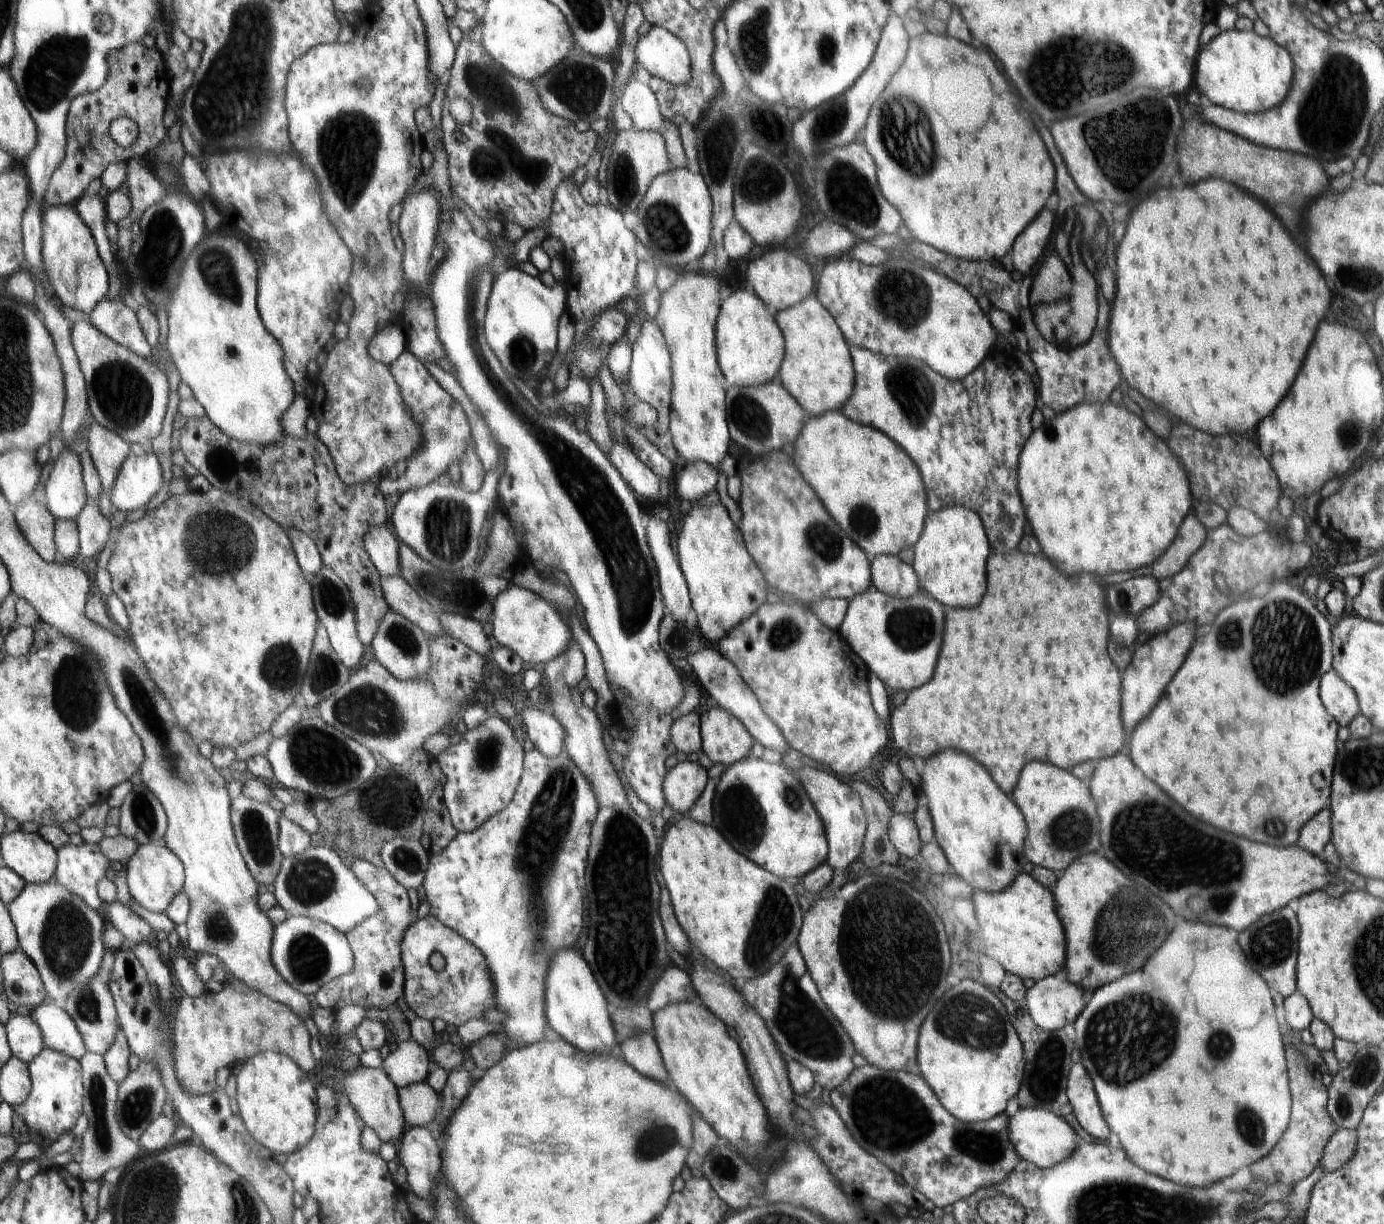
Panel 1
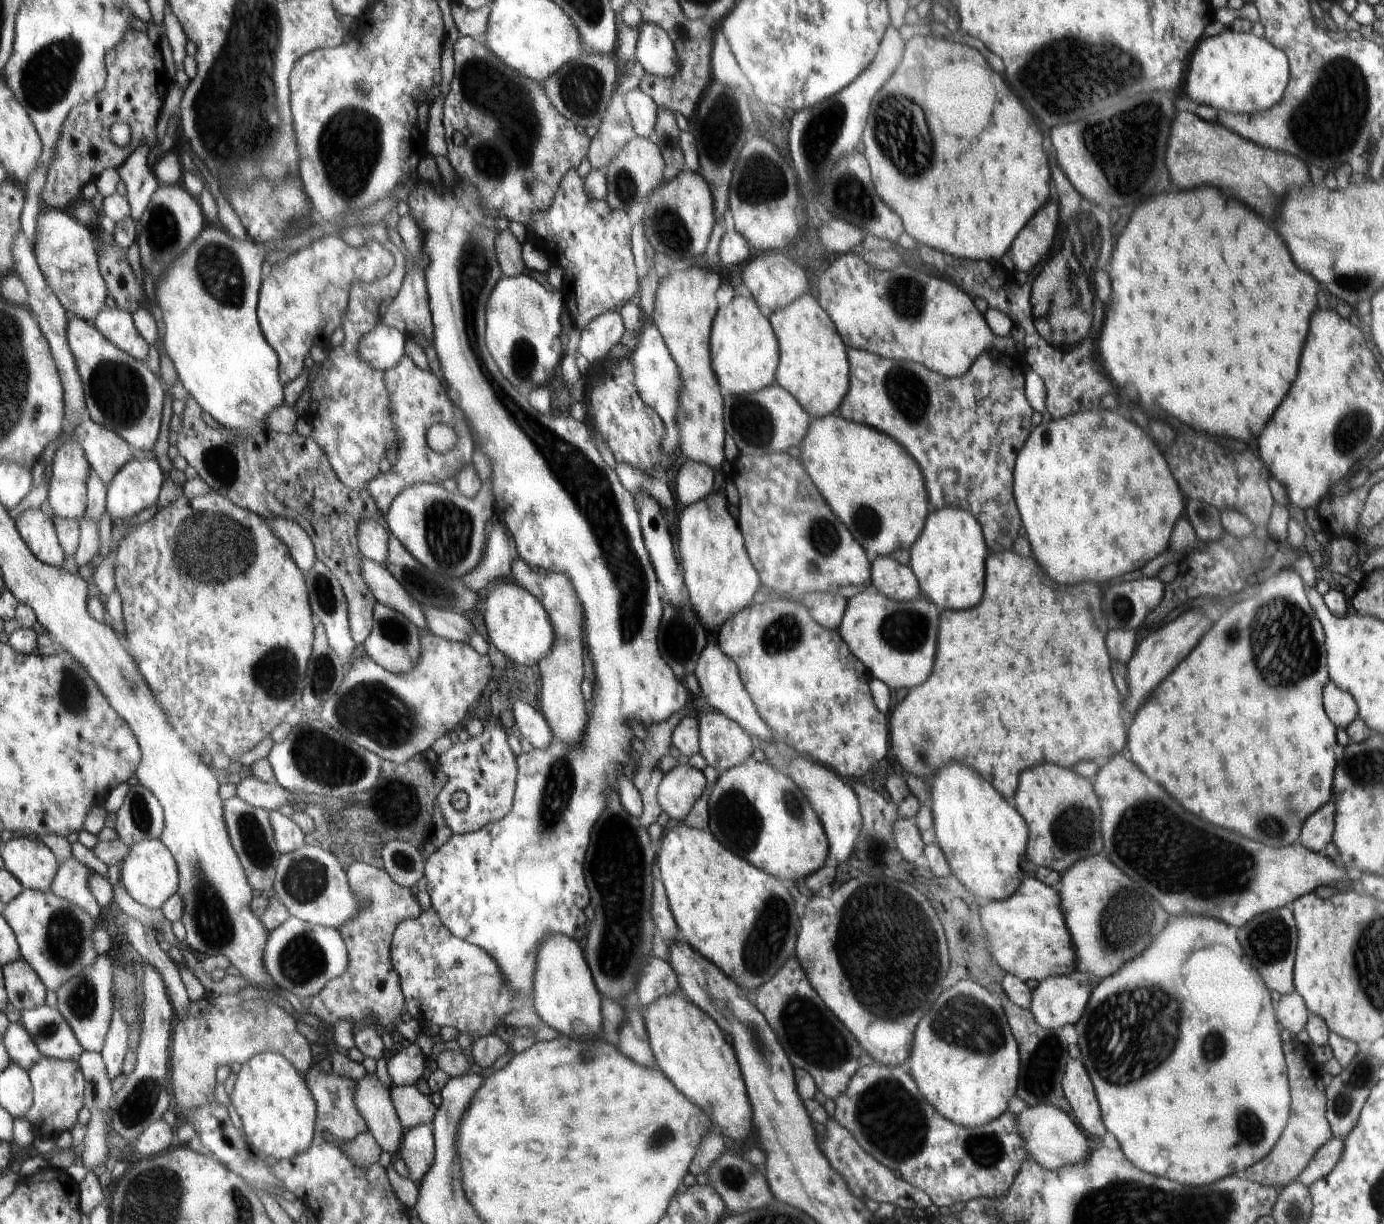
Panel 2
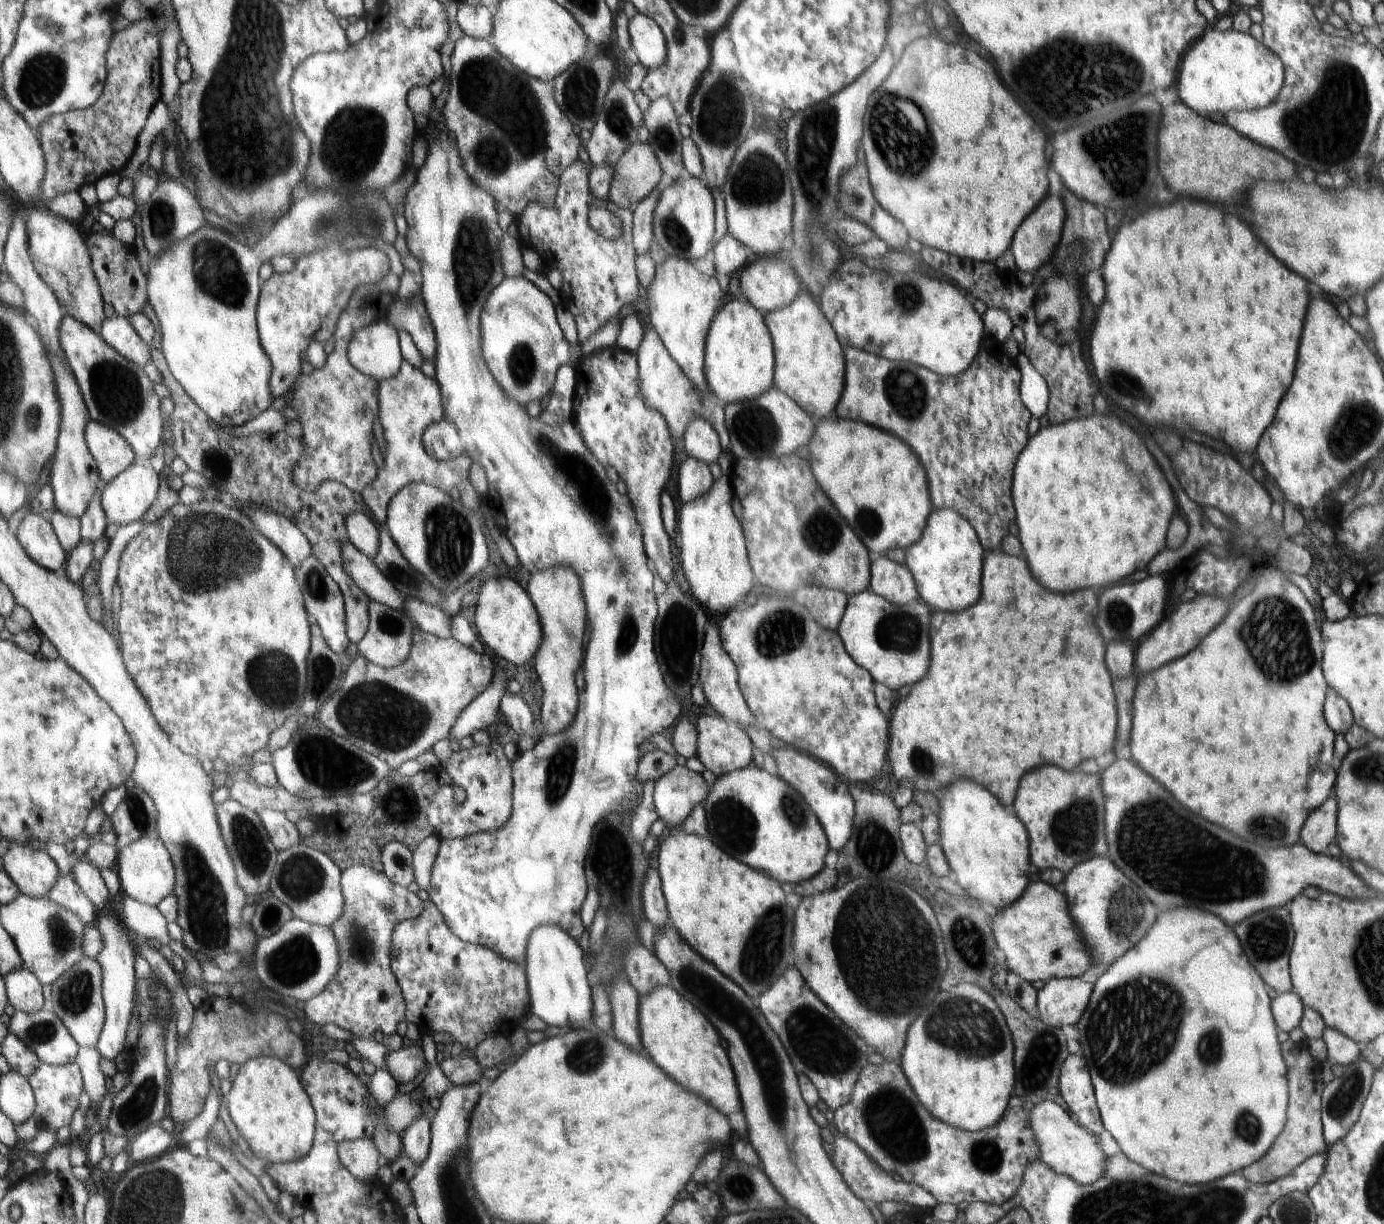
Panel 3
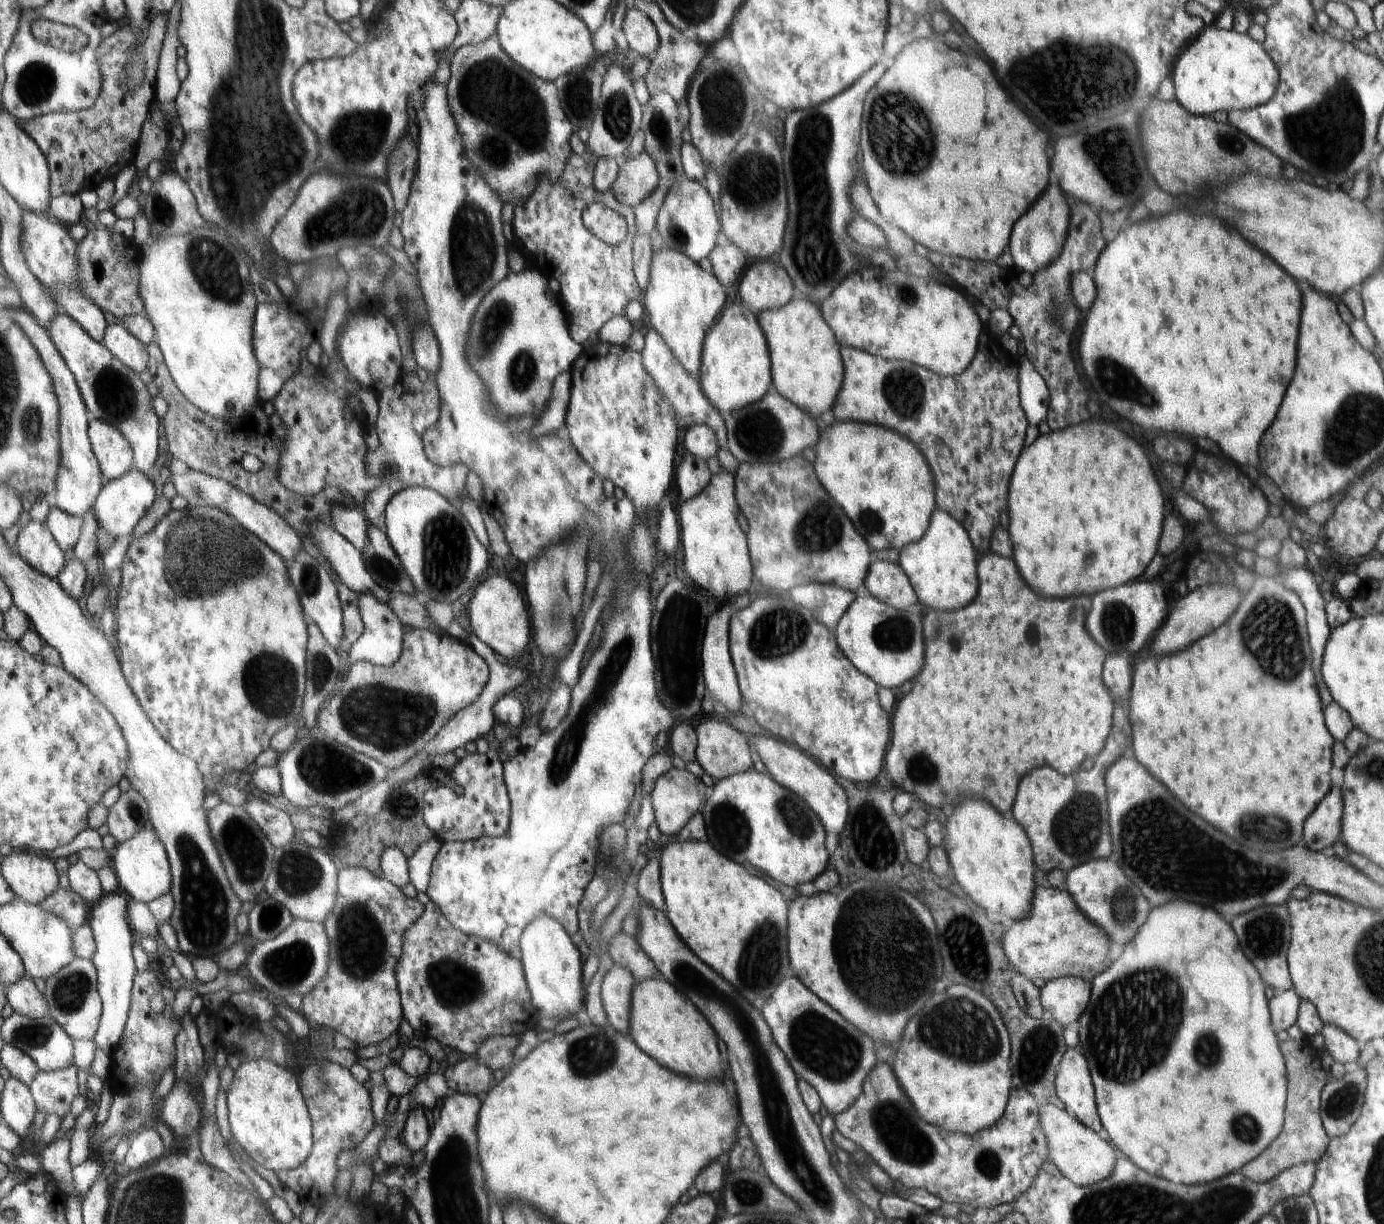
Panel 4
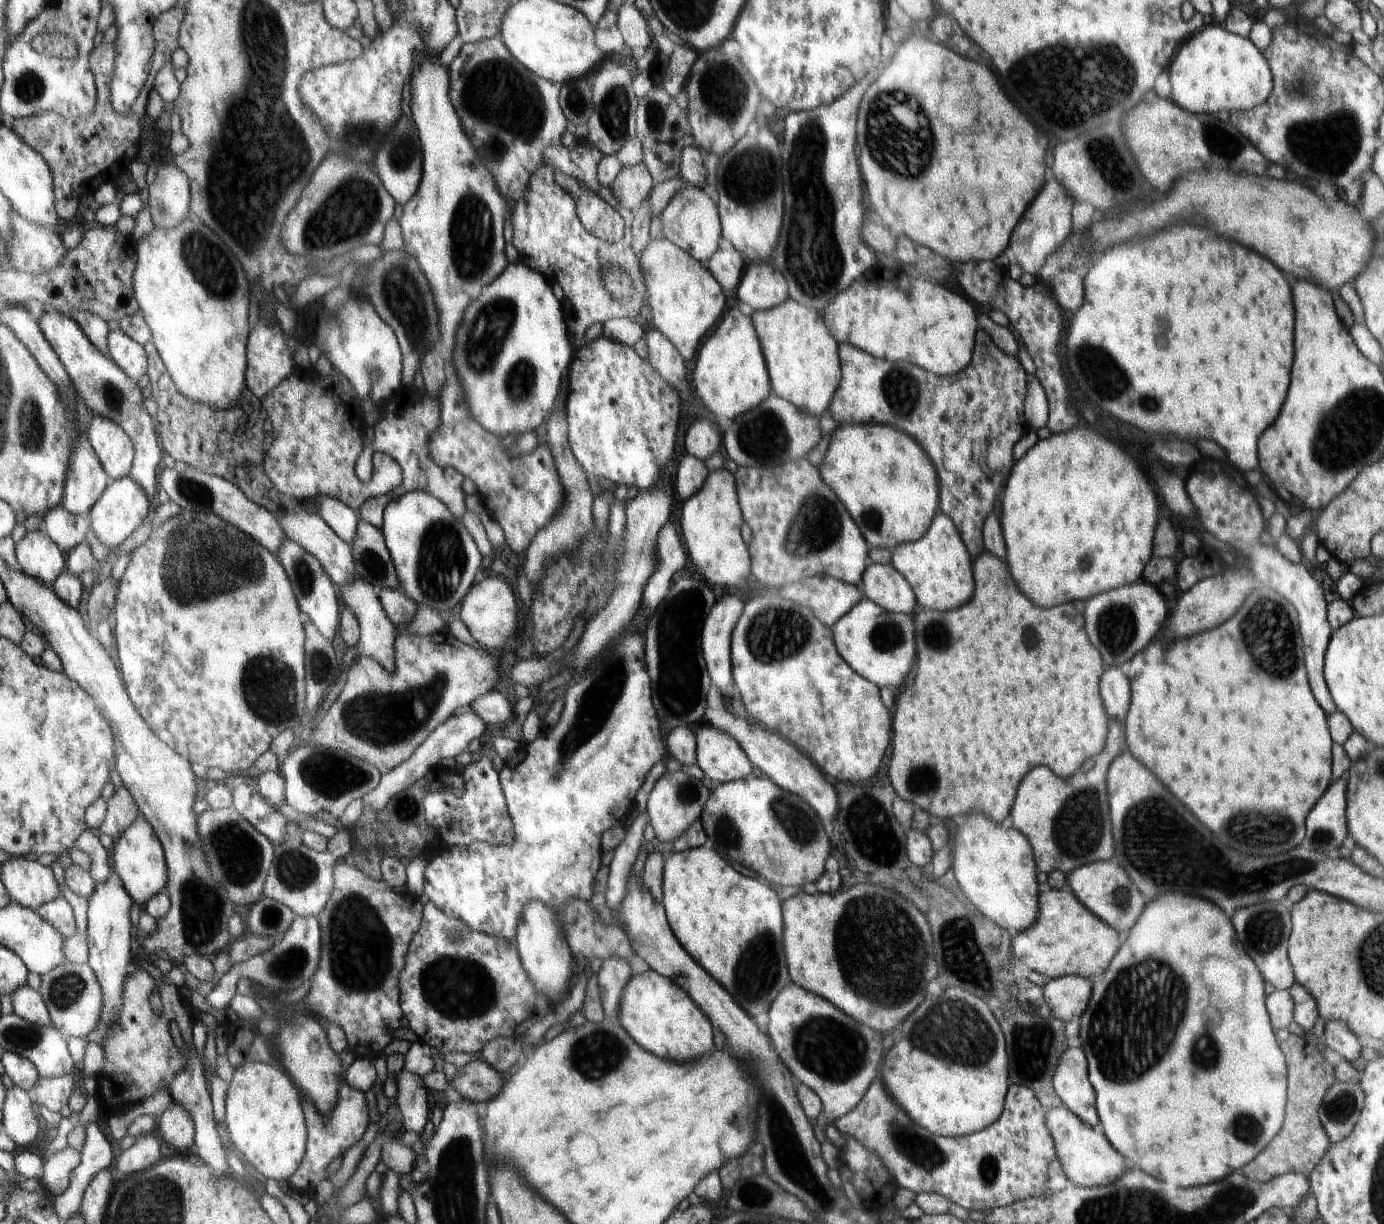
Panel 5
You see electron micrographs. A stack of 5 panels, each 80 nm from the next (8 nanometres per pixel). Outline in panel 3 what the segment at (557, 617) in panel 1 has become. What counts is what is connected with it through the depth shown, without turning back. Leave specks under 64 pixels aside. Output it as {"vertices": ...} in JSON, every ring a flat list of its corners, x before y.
{"vertices":[[508,573,499,578,490,578,482,585,478,603,471,609,470,615,483,646,512,664,526,664,541,648,541,638,544,634,541,631,537,608,533,605,530,595,514,580,510,580]]}

